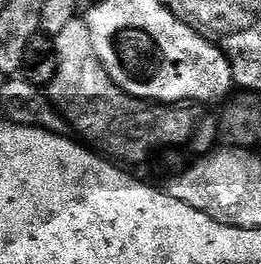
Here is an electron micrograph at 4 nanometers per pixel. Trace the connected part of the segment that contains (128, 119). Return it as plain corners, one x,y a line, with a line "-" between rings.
75,17
66,23
64,30
54,37
53,50
56,71
47,86
47,98
95,152
122,165
145,164
156,149
189,144
200,118
199,108
137,99
120,90
100,65
85,20

